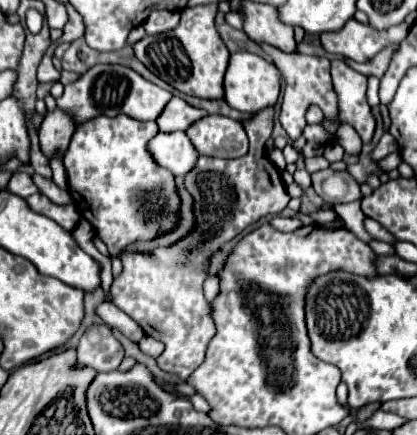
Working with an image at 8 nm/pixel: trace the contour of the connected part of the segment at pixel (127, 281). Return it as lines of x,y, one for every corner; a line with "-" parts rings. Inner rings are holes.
265,108
259,114
255,114
249,122
245,122
245,130
249,134
249,152
243,158
223,160
223,158
201,156
197,166
185,178
185,186
195,198
195,216
197,216
195,232
191,232
185,240
177,242
175,246
159,248
153,254
123,254
121,258
123,272
113,280
111,286
113,304
121,308
127,316
131,316
147,336
165,344
165,352
163,356
159,356
157,362
159,368
177,374
181,380
187,380
189,374
205,360
207,342
215,334
215,326
209,316
209,302
203,296
203,282
207,278
209,256
219,246
233,240
249,224
257,222
267,214
277,214
285,210
291,200
291,196
283,186
277,166
273,166
273,162
267,158
265,152
265,142
271,138
271,130
273,130
273,108

